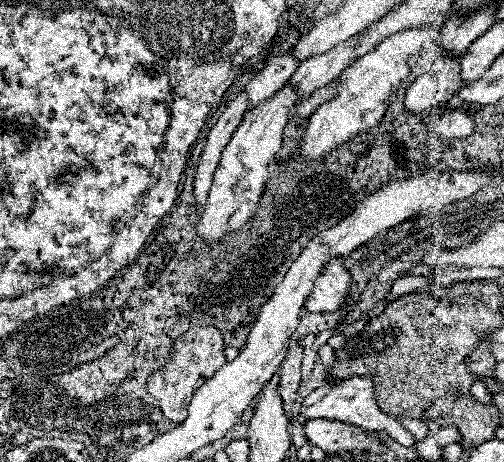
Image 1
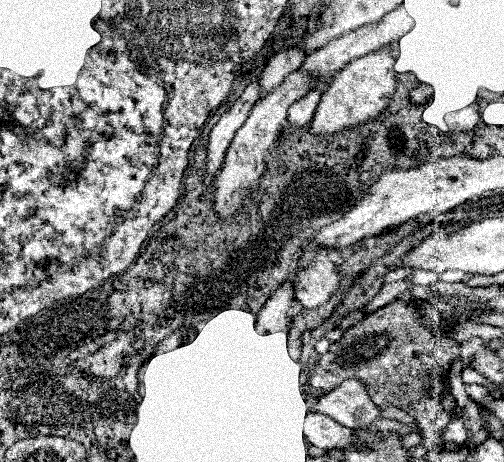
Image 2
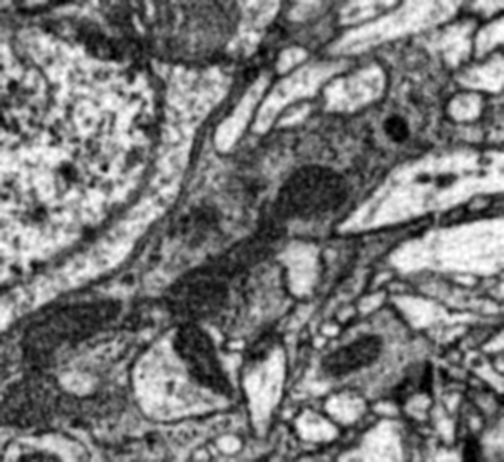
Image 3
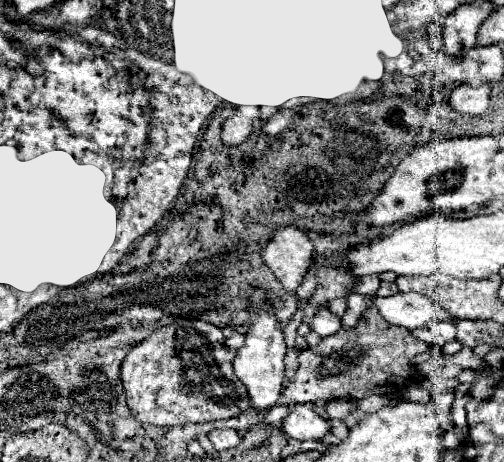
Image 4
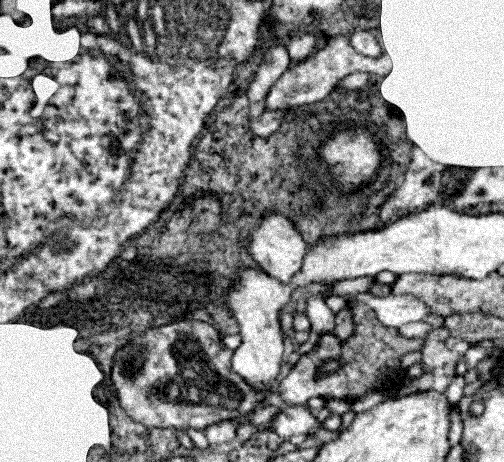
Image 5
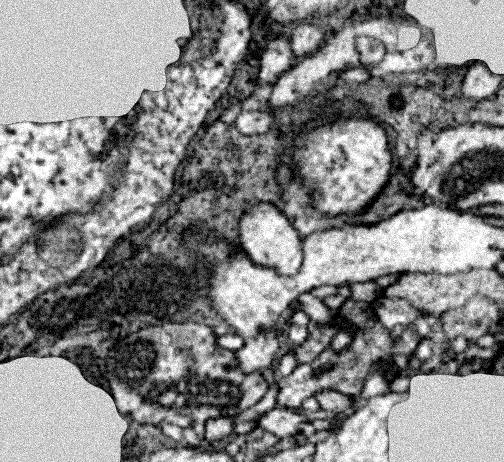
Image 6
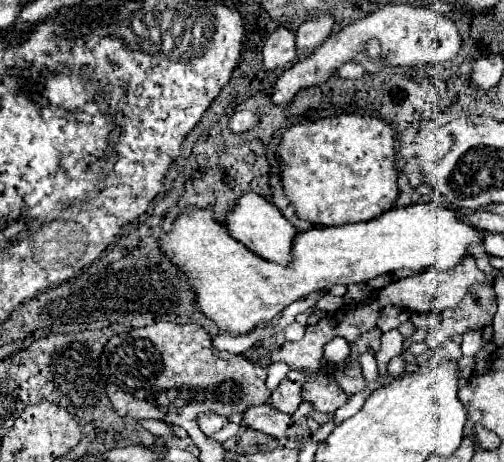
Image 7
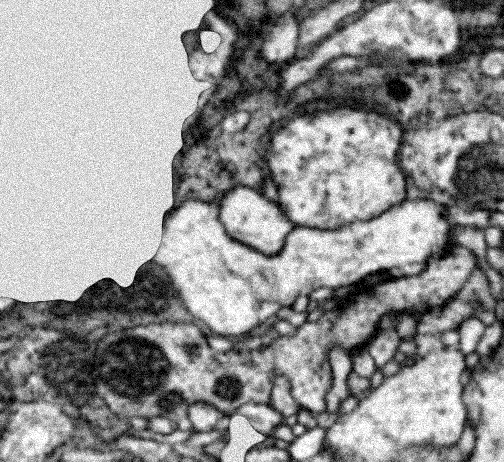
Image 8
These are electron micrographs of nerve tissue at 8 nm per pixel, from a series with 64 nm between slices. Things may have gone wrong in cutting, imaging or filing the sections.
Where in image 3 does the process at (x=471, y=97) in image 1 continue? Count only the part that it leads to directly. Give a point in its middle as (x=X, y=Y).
(x=490, y=78)

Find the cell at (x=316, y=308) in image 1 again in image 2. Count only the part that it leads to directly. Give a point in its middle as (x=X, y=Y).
(x=317, y=285)

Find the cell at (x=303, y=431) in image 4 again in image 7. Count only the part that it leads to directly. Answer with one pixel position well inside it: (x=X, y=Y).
(x=267, y=419)

